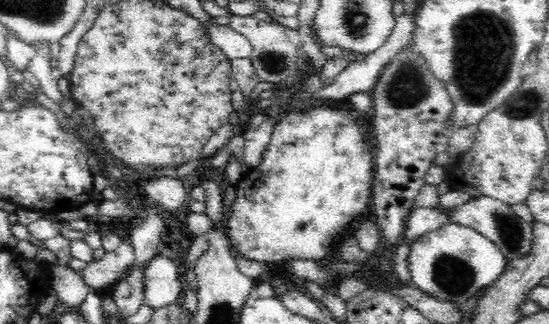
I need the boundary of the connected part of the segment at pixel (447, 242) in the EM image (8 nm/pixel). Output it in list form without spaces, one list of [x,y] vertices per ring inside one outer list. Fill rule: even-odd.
[[[447,221],[447,224],[427,232],[421,239],[410,245],[408,268],[412,276],[411,285],[426,292],[435,299],[463,304],[477,294],[481,288],[489,288],[502,274],[508,265],[507,257],[485,236],[479,235],[474,228]]]

